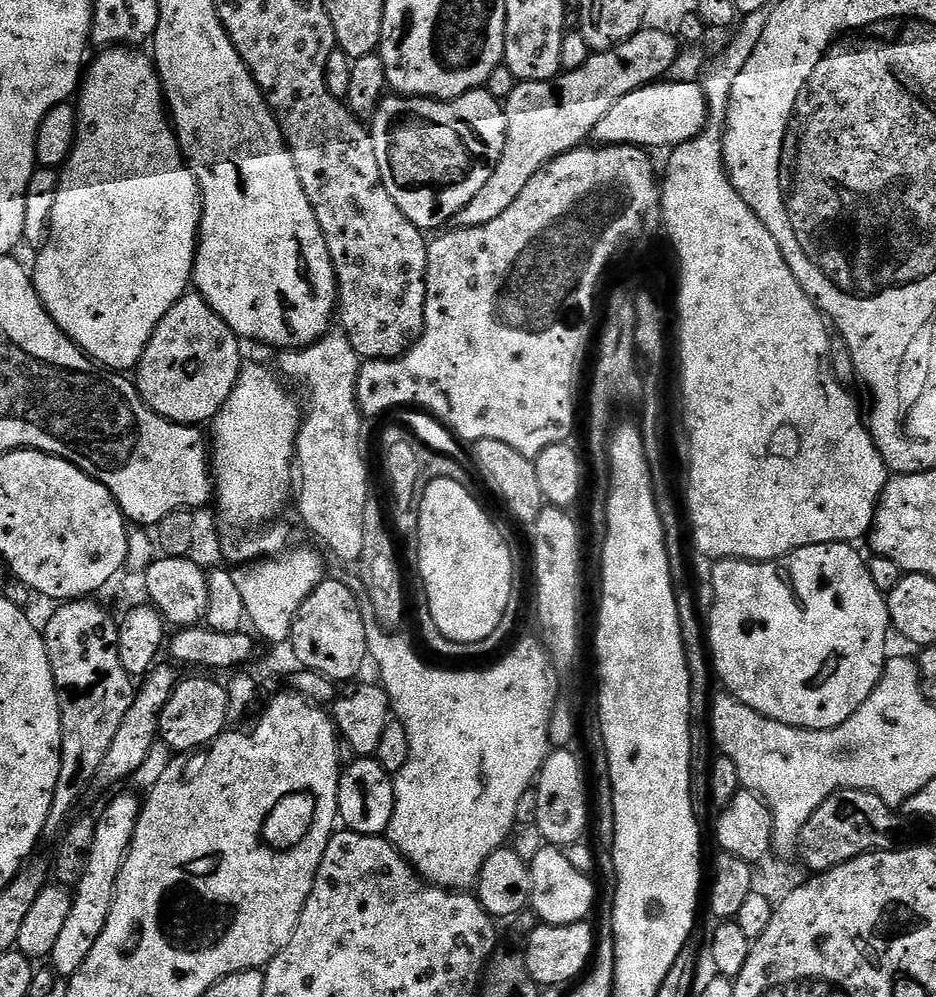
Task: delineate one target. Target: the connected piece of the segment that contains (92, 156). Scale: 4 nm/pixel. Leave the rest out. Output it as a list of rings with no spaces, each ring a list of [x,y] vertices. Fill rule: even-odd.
[[[112,46],[99,53],[100,57],[87,65],[78,89],[78,107],[76,108],[76,140],[72,143],[72,152],[68,160],[59,169],[60,185],[54,198],[54,208],[50,210],[46,239],[39,245],[36,256],[36,269],[31,269],[30,283],[36,289],[40,305],[48,312],[49,318],[68,336],[69,340],[101,369],[113,368],[116,372],[131,373],[139,364],[158,322],[189,291],[192,278],[192,263],[196,260],[196,241],[200,231],[200,189],[192,177],[180,151],[180,141],[176,139],[166,101],[160,87],[160,77],[156,65],[132,46]]]

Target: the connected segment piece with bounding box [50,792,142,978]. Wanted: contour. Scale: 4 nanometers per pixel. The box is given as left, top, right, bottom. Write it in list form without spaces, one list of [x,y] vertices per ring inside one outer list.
[[[124,792],[121,796],[114,797],[96,820],[94,840],[86,858],[86,870],[74,886],[70,915],[66,917],[66,926],[62,926],[58,934],[58,942],[54,942],[50,957],[50,967],[57,977],[70,978],[84,965],[86,958],[90,958],[90,950],[94,950],[94,942],[98,942],[106,926],[106,918],[110,914],[112,899],[116,893],[118,874],[132,844],[132,835],[140,817],[141,807],[142,800],[139,795],[136,797]]]

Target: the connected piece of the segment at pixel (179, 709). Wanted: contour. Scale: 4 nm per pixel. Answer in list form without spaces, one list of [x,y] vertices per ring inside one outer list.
[[[192,674],[189,680],[181,679],[160,712],[158,736],[176,754],[191,754],[203,749],[220,737],[229,727],[228,690],[216,680],[203,680],[203,675]]]

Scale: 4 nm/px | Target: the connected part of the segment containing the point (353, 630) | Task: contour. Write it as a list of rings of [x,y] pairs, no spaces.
[[[325,578],[302,602],[292,623],[291,655],[298,658],[301,669],[322,674],[326,679],[352,680],[360,672],[368,656],[369,629],[362,624],[359,604],[349,585],[343,580]]]

